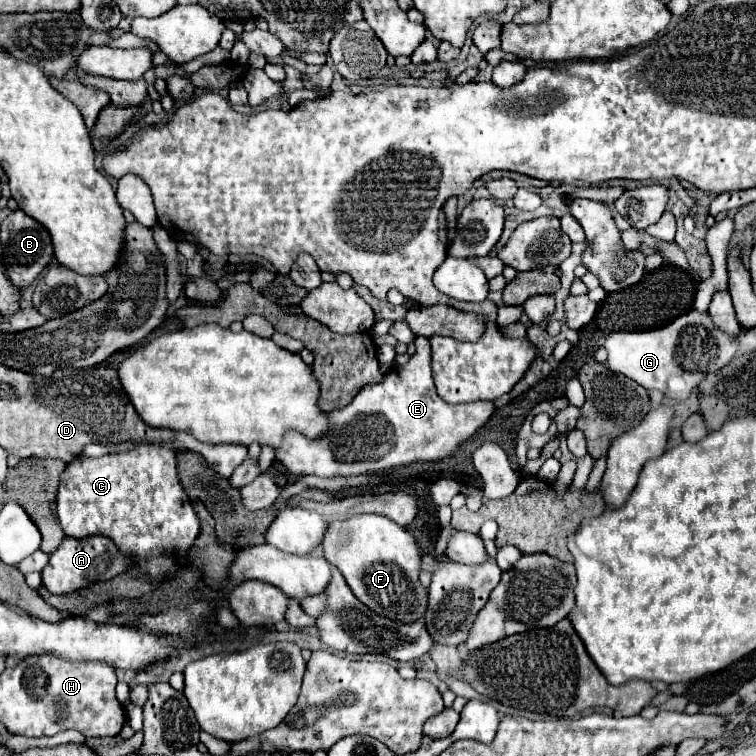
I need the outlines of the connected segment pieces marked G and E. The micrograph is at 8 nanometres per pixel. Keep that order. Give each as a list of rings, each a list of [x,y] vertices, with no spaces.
[[[692,309],[688,315],[680,315],[674,319],[674,323],[660,329],[610,333],[604,341],[604,349],[608,351],[606,367],[610,367],[610,371],[626,375],[646,389],[658,389],[670,399],[686,399],[706,373],[714,373],[730,363],[738,343],[716,329],[708,313],[698,313]]]
[[[418,337],[416,339],[416,353],[410,357],[410,361],[400,367],[400,373],[396,369],[390,369],[388,373],[384,373],[382,381],[380,383],[372,383],[364,389],[360,389],[360,393],[354,397],[354,401],[350,401],[350,405],[342,407],[342,409],[334,409],[328,413],[328,431],[326,435],[318,437],[318,439],[308,439],[304,437],[302,433],[298,431],[288,431],[282,439],[282,445],[276,449],[276,459],[294,475],[318,475],[318,477],[350,477],[350,475],[362,475],[362,473],[386,473],[390,469],[398,469],[398,467],[406,467],[406,465],[412,465],[412,463],[422,463],[422,461],[442,461],[442,459],[448,459],[452,457],[458,447],[462,443],[466,443],[488,419],[490,415],[494,413],[494,403],[492,401],[476,401],[476,403],[466,403],[466,405],[448,405],[438,393],[436,393],[436,387],[434,387],[434,379],[432,379],[432,357],[430,357],[430,343],[424,339],[424,337]]]

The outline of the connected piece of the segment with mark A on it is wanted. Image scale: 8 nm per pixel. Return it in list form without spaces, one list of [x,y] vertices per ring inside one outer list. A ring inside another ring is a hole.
[[[100,535],[86,537],[86,539],[64,537],[60,547],[50,555],[48,565],[42,569],[42,585],[54,595],[72,593],[72,591],[88,587],[96,581],[106,581],[106,579],[120,575],[122,571],[128,569],[126,563],[128,563],[128,559],[120,555],[116,545],[108,537],[100,537]]]

